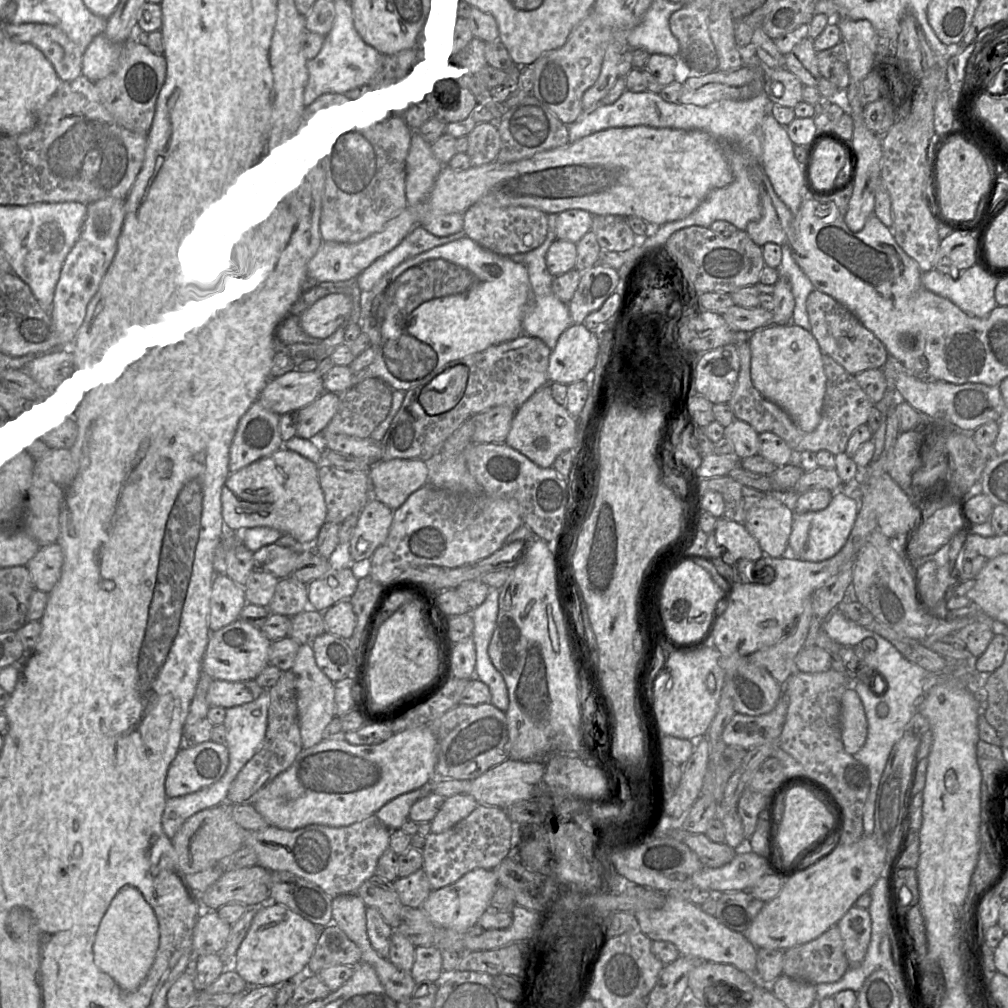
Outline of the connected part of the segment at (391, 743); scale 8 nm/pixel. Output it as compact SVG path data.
M428 726L394 733L386 741L374 745L352 745L342 736L328 737L310 748L303 748L290 767L262 791L253 807L269 826L285 830L296 830L312 824L349 826L375 814L399 795L416 790L431 781L435 775L436 763L437 740Z

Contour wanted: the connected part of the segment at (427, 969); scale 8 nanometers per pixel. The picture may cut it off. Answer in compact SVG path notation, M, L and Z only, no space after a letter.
M417 946L414 964L410 971L416 983L439 983L442 980L443 963L441 951L435 947Z

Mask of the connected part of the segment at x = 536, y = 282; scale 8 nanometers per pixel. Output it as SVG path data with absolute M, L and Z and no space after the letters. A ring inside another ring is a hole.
M547 214L548 226L545 241L534 250L525 254L524 266L527 269L532 287L532 306L524 313L522 319L523 333L541 339L551 351L555 348L561 334L573 323L568 310L568 304L559 300L552 292L554 277L546 266L546 253L556 238L556 220L558 214Z

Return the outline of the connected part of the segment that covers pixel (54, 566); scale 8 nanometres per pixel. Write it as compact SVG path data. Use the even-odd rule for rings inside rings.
M55 542L40 547L25 566L30 572L35 589L49 594L60 578L62 565L62 548Z

